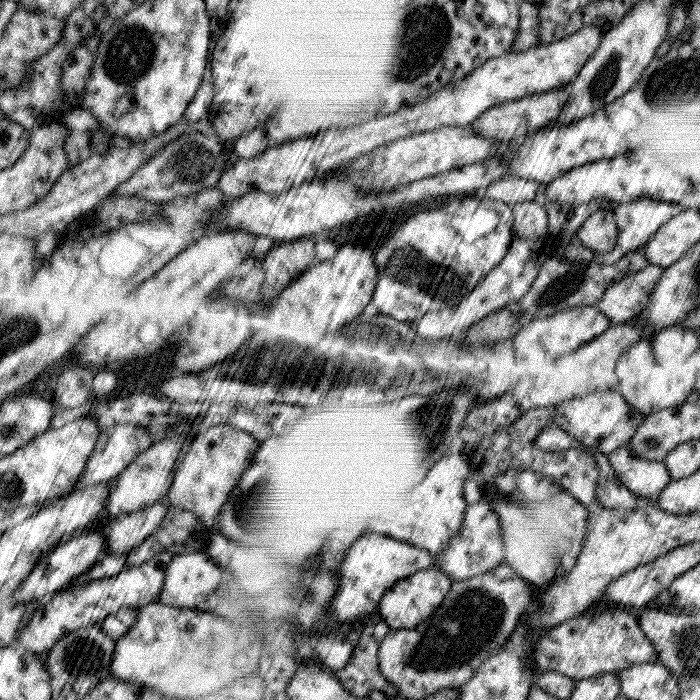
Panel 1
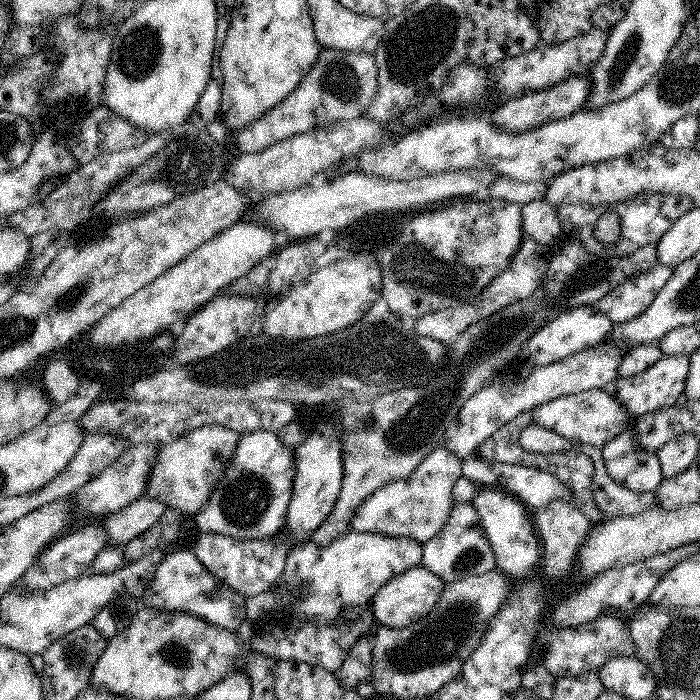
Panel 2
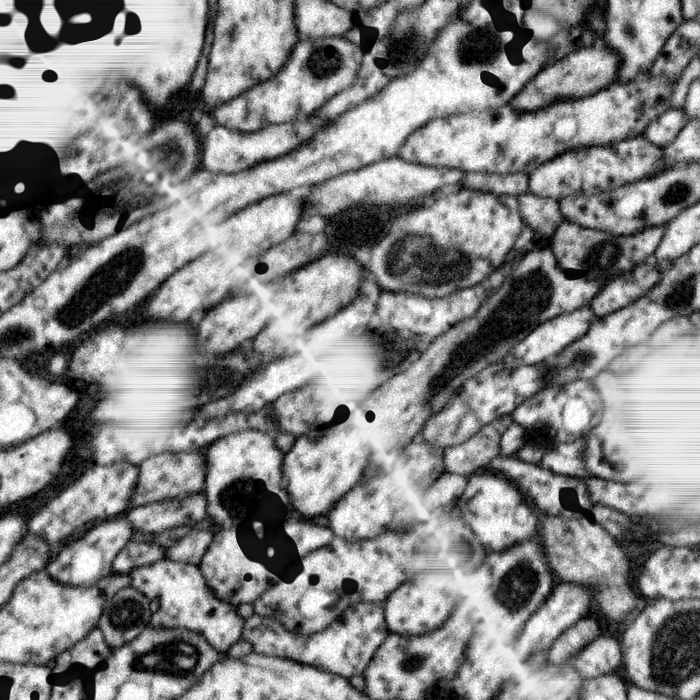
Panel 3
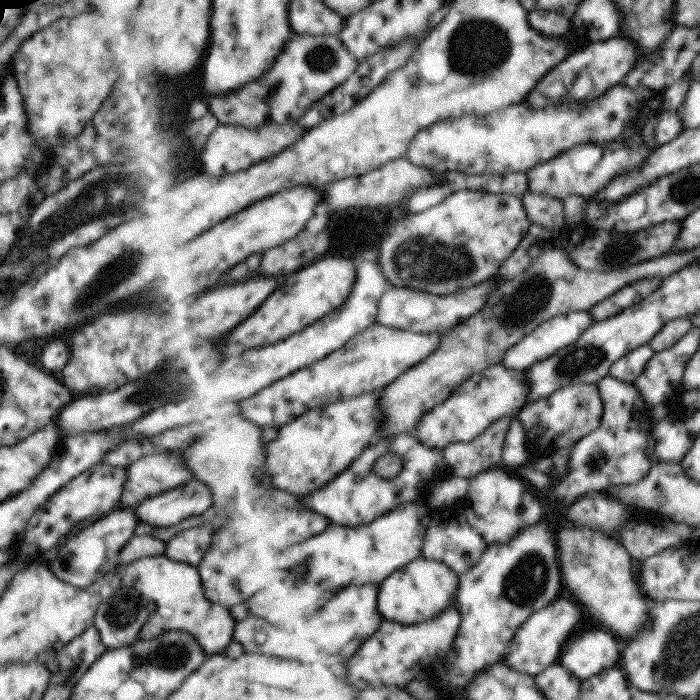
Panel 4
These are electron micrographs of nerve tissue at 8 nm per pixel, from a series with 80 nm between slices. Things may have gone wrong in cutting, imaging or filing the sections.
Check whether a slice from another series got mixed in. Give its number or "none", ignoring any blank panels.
none

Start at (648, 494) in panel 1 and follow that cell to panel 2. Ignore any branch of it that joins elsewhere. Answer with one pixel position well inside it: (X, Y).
(638, 471)

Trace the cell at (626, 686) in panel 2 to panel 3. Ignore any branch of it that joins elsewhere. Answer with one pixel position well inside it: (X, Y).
(603, 656)

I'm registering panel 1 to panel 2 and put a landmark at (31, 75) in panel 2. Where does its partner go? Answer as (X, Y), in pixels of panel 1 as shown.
(22, 74)

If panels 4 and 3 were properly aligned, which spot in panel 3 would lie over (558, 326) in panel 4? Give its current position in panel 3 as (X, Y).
(554, 325)

